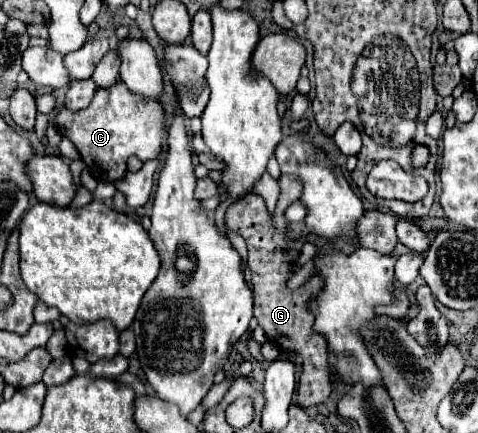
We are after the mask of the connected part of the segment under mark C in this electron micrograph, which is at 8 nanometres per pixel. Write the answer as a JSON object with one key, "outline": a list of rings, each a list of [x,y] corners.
{"outline":[[[117,82],[111,88],[97,88],[95,98],[87,106],[87,110],[55,110],[55,126],[77,146],[81,160],[91,170],[91,174],[111,184],[123,180],[127,172],[127,160],[131,156],[145,160],[159,158],[167,140],[165,112],[161,104],[149,100],[135,100],[135,96],[127,90],[123,82]]]}

